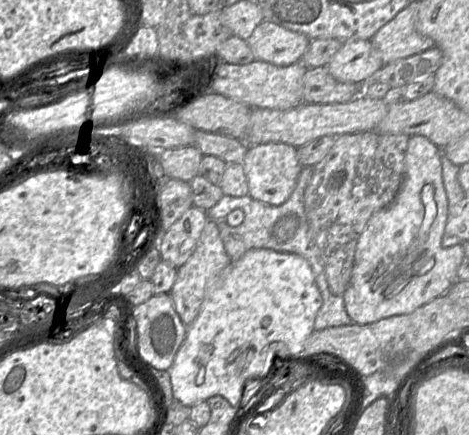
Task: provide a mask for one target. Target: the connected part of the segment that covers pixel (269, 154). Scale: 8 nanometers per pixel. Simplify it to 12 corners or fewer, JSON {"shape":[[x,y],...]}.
{"shape":[[249,146],[242,167],[248,195],[277,206],[302,169],[297,148]]}

